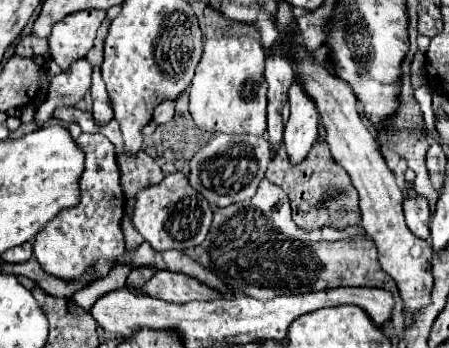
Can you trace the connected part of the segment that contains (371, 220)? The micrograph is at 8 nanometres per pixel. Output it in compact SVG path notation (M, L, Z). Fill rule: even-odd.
M295 38L291 48L297 62L297 74L305 86L305 92L315 100L321 122L327 130L327 144L329 144L331 156L341 168L345 168L345 172L351 176L355 190L359 192L359 206L363 214L361 224L379 250L381 268L395 280L401 300L403 300L407 322L411 322L419 310L431 304L431 292L433 292L431 242L415 238L411 230L407 228L405 218L403 218L403 208L401 208L403 192L395 184L395 176L387 168L385 158L379 152L379 144L375 136L361 122L355 108L355 94L351 94L353 90L349 88L349 84L345 84L343 80L329 74L319 64L315 64L313 56L307 52L301 38Z

